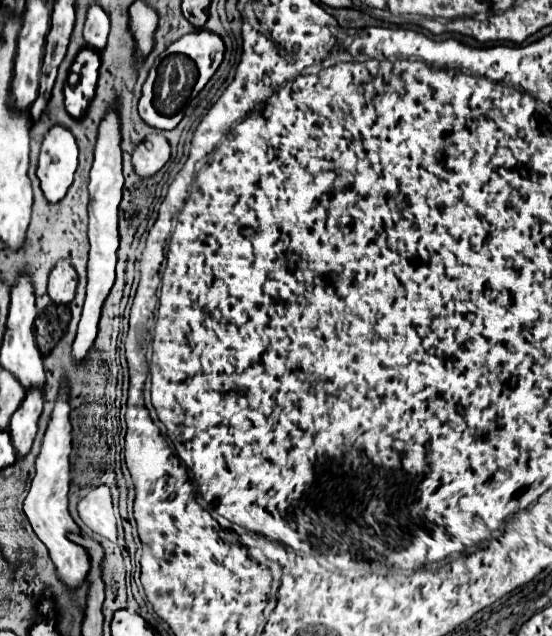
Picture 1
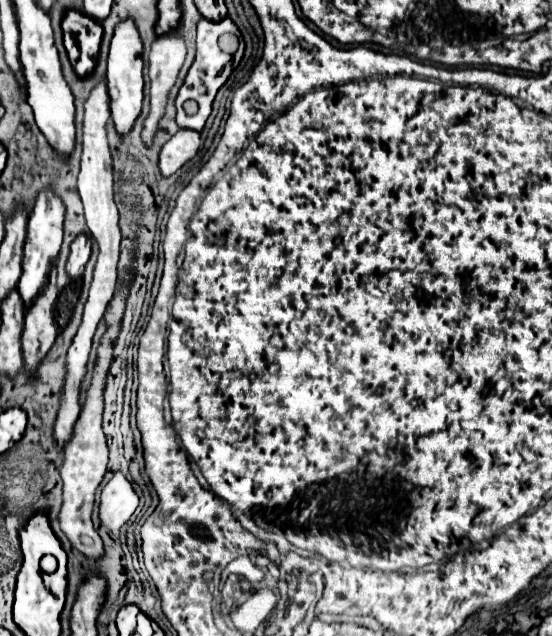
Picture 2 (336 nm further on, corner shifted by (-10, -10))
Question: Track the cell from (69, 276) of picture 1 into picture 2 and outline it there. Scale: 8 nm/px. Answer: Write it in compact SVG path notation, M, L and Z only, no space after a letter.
M90 234L76 236L76 240L72 242L72 252L70 252L68 264L66 264L66 270L68 270L68 274L72 278L82 276L84 266L86 266L88 258L90 258L90 252L92 252L92 238L90 238Z

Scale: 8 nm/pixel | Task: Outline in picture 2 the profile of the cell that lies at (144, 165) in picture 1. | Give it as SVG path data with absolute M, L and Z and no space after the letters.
M180 128L164 146L160 152L160 172L164 176L172 176L176 170L180 170L190 158L196 156L200 150L200 132Z

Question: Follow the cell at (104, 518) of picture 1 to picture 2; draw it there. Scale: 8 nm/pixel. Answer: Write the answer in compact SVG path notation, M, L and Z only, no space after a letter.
M122 472L102 488L100 494L100 520L112 532L118 532L138 508L138 494Z

